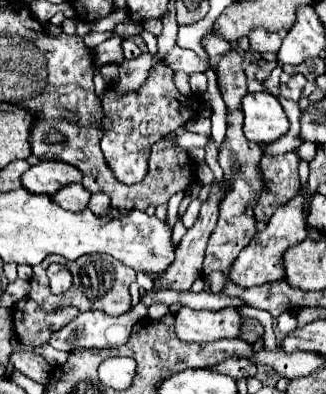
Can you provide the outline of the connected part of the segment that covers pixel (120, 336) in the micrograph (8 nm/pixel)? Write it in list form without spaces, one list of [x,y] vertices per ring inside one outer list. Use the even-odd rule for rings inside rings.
[[[140,302],[121,316],[109,316],[109,314],[103,314],[101,310],[81,312],[67,326],[63,326],[63,330],[57,330],[55,334],[51,334],[49,346],[53,346],[55,350],[63,350],[63,352],[73,352],[79,348],[119,348],[129,340],[131,328],[146,316],[147,306]]]

